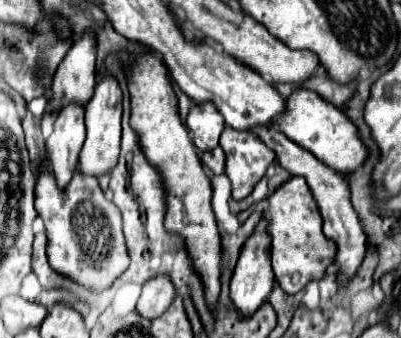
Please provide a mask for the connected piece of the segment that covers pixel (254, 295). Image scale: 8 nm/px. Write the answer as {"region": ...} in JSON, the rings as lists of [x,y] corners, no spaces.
{"region":[[[257,228],[243,244],[241,256],[237,260],[237,266],[233,270],[231,278],[231,300],[241,310],[241,314],[249,316],[253,314],[271,294],[275,282],[275,274],[271,272],[271,236],[267,230]]]}

